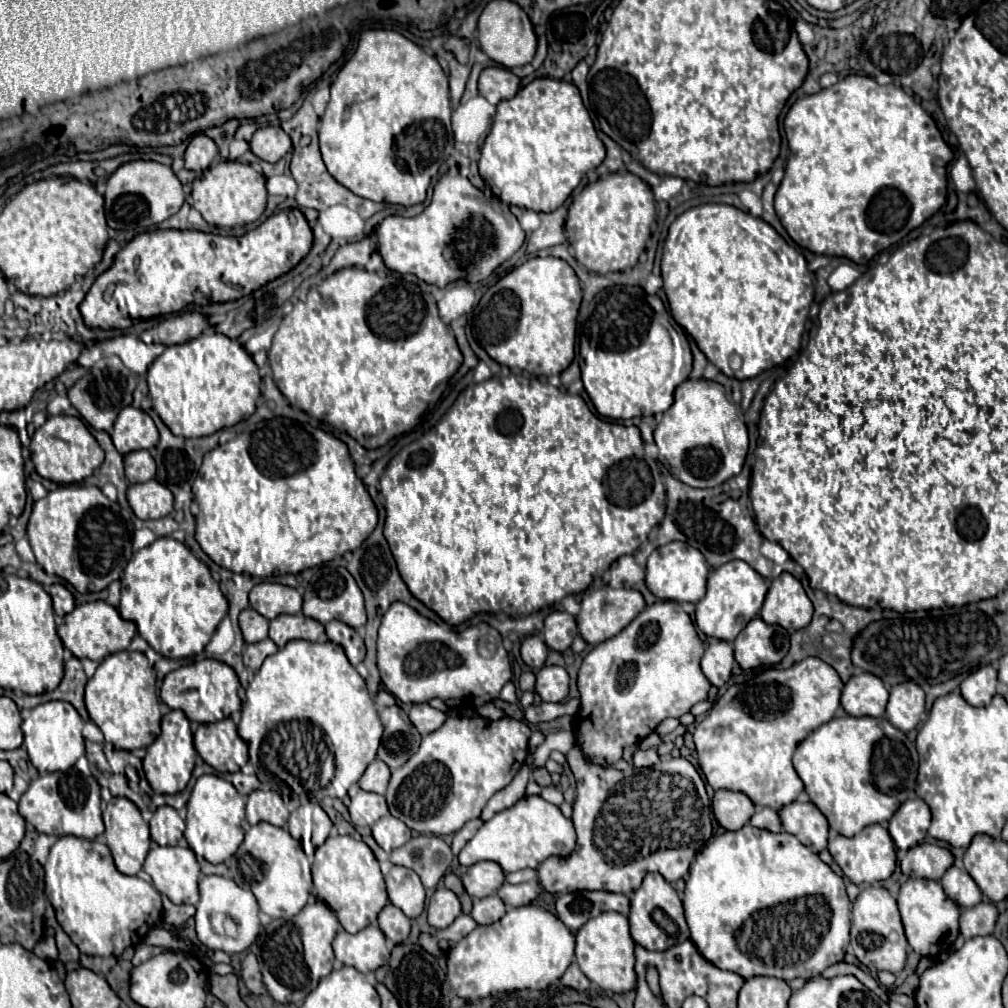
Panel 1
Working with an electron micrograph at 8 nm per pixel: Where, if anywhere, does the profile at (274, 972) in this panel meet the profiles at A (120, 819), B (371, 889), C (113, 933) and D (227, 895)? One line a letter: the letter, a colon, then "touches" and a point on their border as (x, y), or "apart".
A: apart
B: touches (331, 909)
C: apart
D: touches (256, 937)

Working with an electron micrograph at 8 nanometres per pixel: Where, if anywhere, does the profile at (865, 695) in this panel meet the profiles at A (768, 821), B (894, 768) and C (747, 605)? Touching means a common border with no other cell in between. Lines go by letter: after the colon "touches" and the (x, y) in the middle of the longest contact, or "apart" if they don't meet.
A: apart
B: touches (862, 715)
C: apart

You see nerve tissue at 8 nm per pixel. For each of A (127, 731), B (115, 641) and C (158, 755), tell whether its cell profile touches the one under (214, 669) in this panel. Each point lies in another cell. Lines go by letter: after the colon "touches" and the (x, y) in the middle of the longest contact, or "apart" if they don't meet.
A: touches (158, 694)
B: apart
C: touches (183, 713)

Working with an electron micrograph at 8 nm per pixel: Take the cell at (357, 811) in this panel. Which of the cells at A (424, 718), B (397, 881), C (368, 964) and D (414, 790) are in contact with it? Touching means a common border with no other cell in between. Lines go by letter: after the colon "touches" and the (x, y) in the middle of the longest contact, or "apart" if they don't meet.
A: apart
B: apart
C: apart
D: touches (386, 804)

